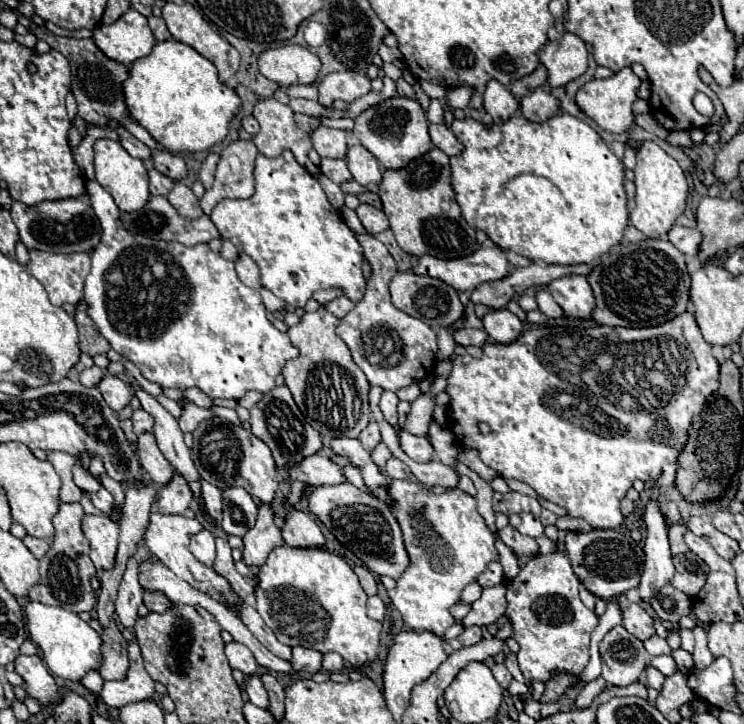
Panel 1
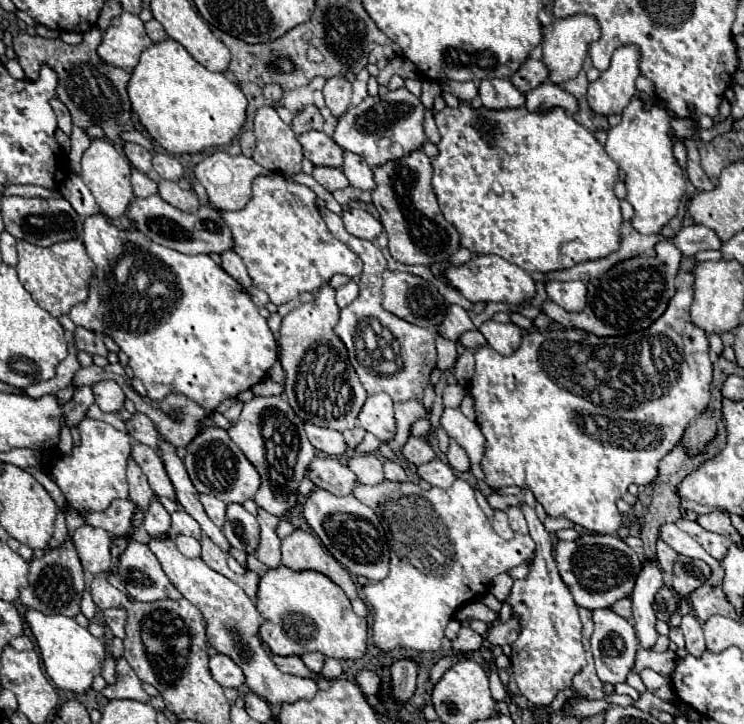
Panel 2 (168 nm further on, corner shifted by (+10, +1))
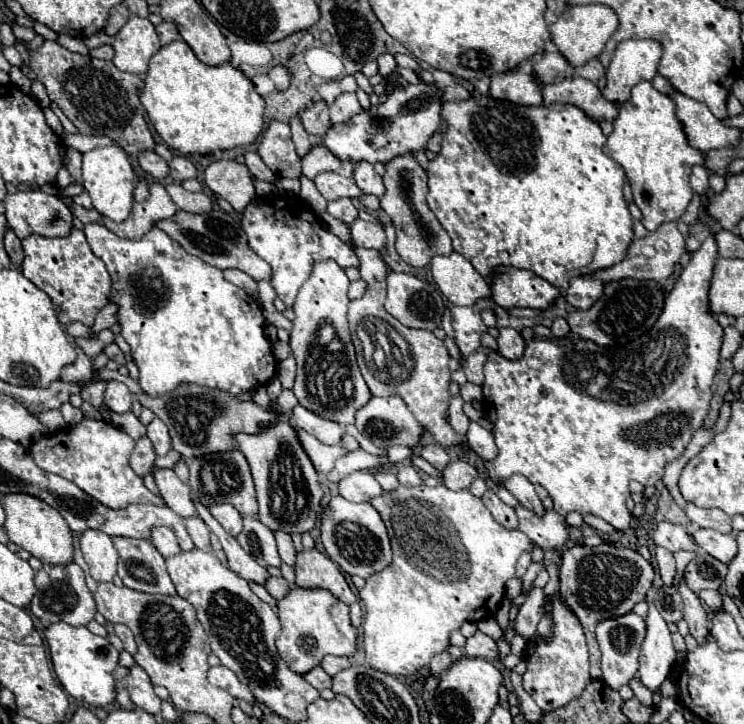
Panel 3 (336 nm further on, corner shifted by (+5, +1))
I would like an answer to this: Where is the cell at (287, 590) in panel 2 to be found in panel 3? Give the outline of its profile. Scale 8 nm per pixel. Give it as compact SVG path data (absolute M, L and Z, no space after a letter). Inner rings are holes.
M292 588L286 598L278 600L278 618L282 622L282 634L276 640L276 648L288 668L300 676L320 666L326 654L352 656L356 652L358 630L350 624L348 606L326 594L326 590Z

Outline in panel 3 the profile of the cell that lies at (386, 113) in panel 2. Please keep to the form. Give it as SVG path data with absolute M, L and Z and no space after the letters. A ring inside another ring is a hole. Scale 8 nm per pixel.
M408 84L402 90L394 90L384 104L362 110L350 118L350 122L334 124L324 134L322 144L338 158L348 162L366 160L370 164L388 162L390 158L424 150L428 138L440 128L440 110L442 110L444 90L436 84Z

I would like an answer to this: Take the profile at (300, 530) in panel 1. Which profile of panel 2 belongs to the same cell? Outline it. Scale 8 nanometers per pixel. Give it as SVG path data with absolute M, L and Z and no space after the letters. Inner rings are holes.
M295 528L291 536L281 540L281 554L281 564L293 570L317 570L337 582L351 600L357 598L357 584L353 582L351 574L329 554L317 536Z

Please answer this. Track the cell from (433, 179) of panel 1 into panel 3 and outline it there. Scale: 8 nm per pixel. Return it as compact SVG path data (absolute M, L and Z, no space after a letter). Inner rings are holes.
M404 154L386 162L384 174L386 194L382 196L382 210L392 218L396 226L396 250L400 258L416 268L424 268L436 254L452 254L452 242L440 222L434 218L426 204L426 172L414 160L412 154Z

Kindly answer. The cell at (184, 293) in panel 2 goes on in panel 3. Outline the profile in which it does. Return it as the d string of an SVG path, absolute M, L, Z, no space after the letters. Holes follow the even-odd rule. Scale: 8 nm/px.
M100 224L84 226L92 252L106 264L112 276L110 300L120 306L118 322L122 336L130 344L138 366L138 386L152 398L164 396L182 382L194 382L208 388L220 388L230 394L250 392L268 384L276 375L278 362L264 334L264 316L257 300L242 288L224 280L222 272L198 256L188 254L166 232L152 228L140 240L124 240Z

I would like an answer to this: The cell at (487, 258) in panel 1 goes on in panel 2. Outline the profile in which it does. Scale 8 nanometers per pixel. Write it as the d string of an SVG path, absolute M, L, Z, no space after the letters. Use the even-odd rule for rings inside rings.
M481 254L473 256L469 262L461 266L449 266L443 276L447 278L447 284L451 284L455 290L459 290L469 302L511 302L511 304L523 304L529 298L535 296L535 282L533 278L521 270L519 266L513 266L505 262L503 258L497 258L493 254Z

